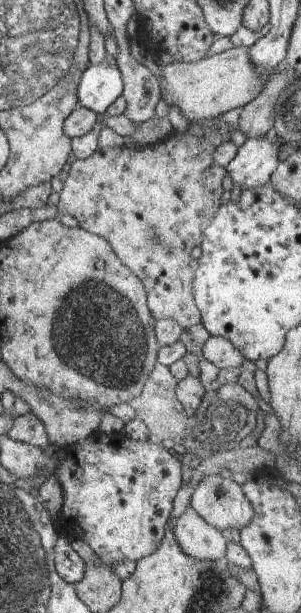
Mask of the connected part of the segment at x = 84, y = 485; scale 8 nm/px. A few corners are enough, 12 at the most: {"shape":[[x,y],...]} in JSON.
{"shape":[[99,433],[53,466],[65,525],[105,564],[164,538],[180,461]]}

